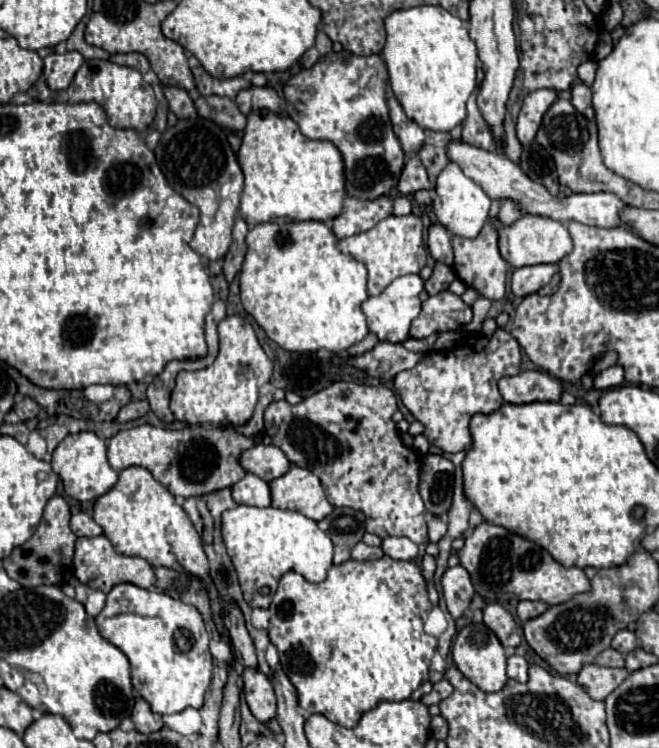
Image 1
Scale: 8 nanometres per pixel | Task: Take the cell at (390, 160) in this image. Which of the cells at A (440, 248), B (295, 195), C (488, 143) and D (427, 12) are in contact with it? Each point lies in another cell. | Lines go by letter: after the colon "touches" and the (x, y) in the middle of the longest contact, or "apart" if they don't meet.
A: apart
B: touches (321, 139)
C: apart
D: touches (388, 74)

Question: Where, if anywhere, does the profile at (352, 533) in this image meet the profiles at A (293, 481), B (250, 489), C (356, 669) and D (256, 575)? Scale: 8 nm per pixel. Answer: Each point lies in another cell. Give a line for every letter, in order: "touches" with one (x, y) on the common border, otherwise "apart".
A: touches (327, 515)
B: apart
C: touches (342, 562)
D: touches (329, 538)

